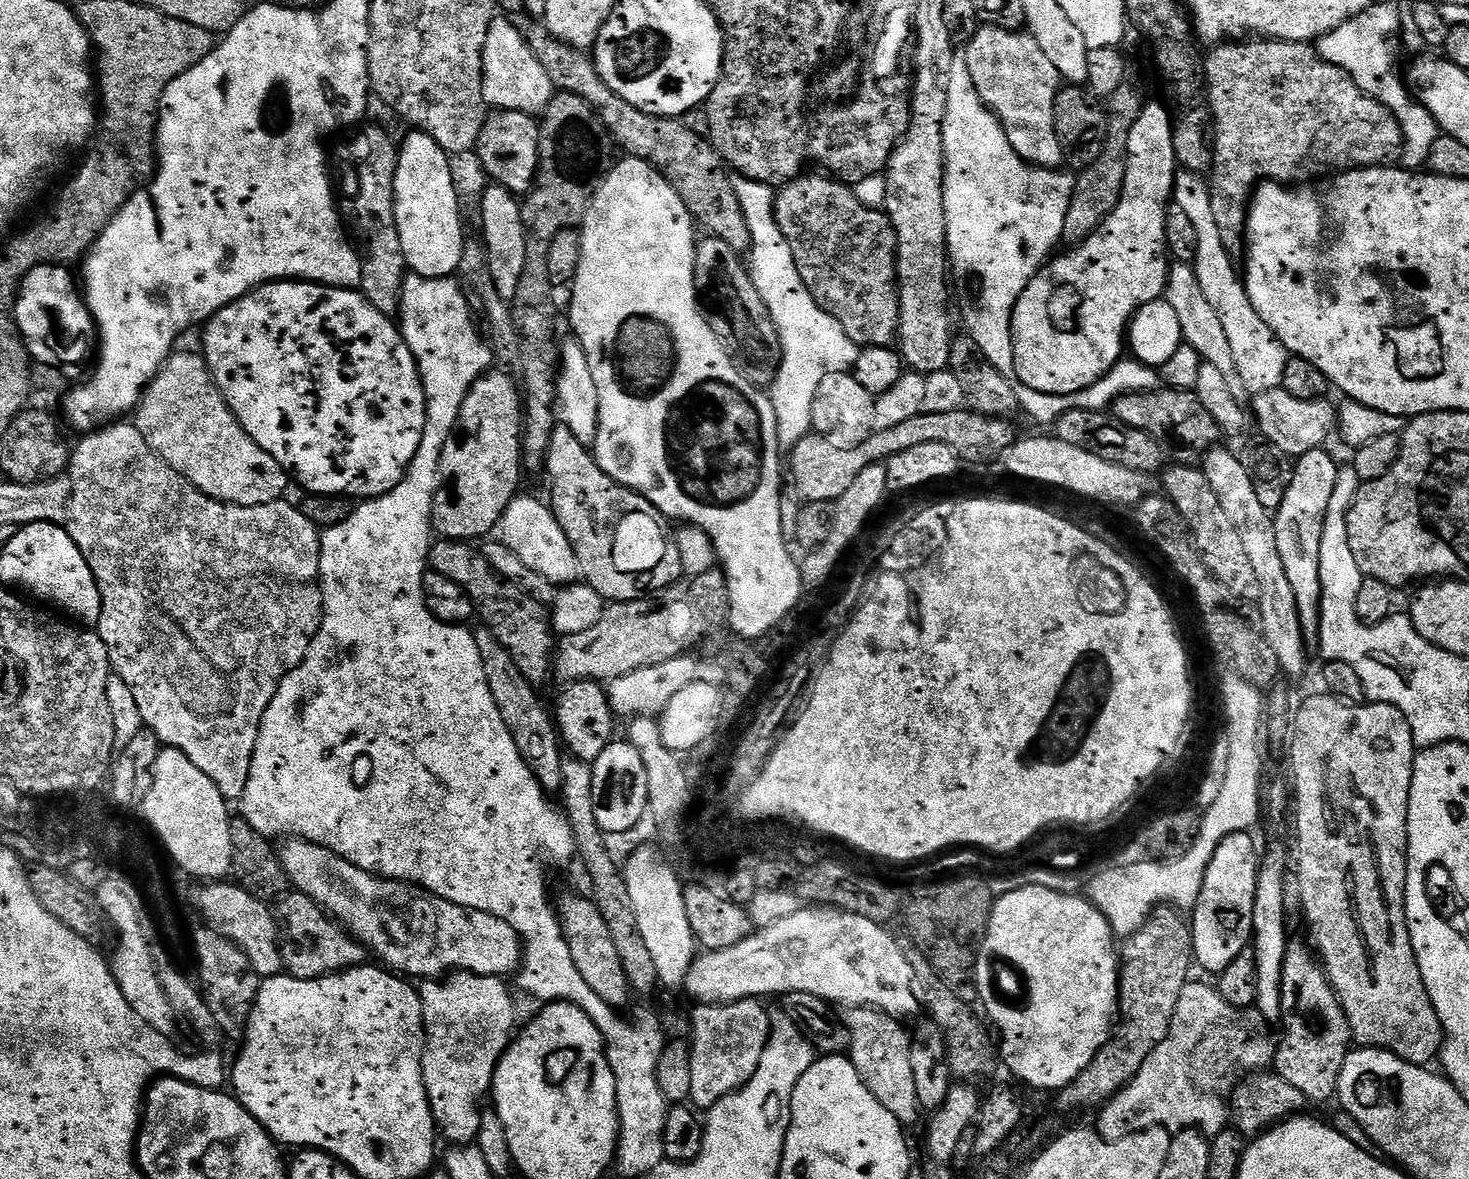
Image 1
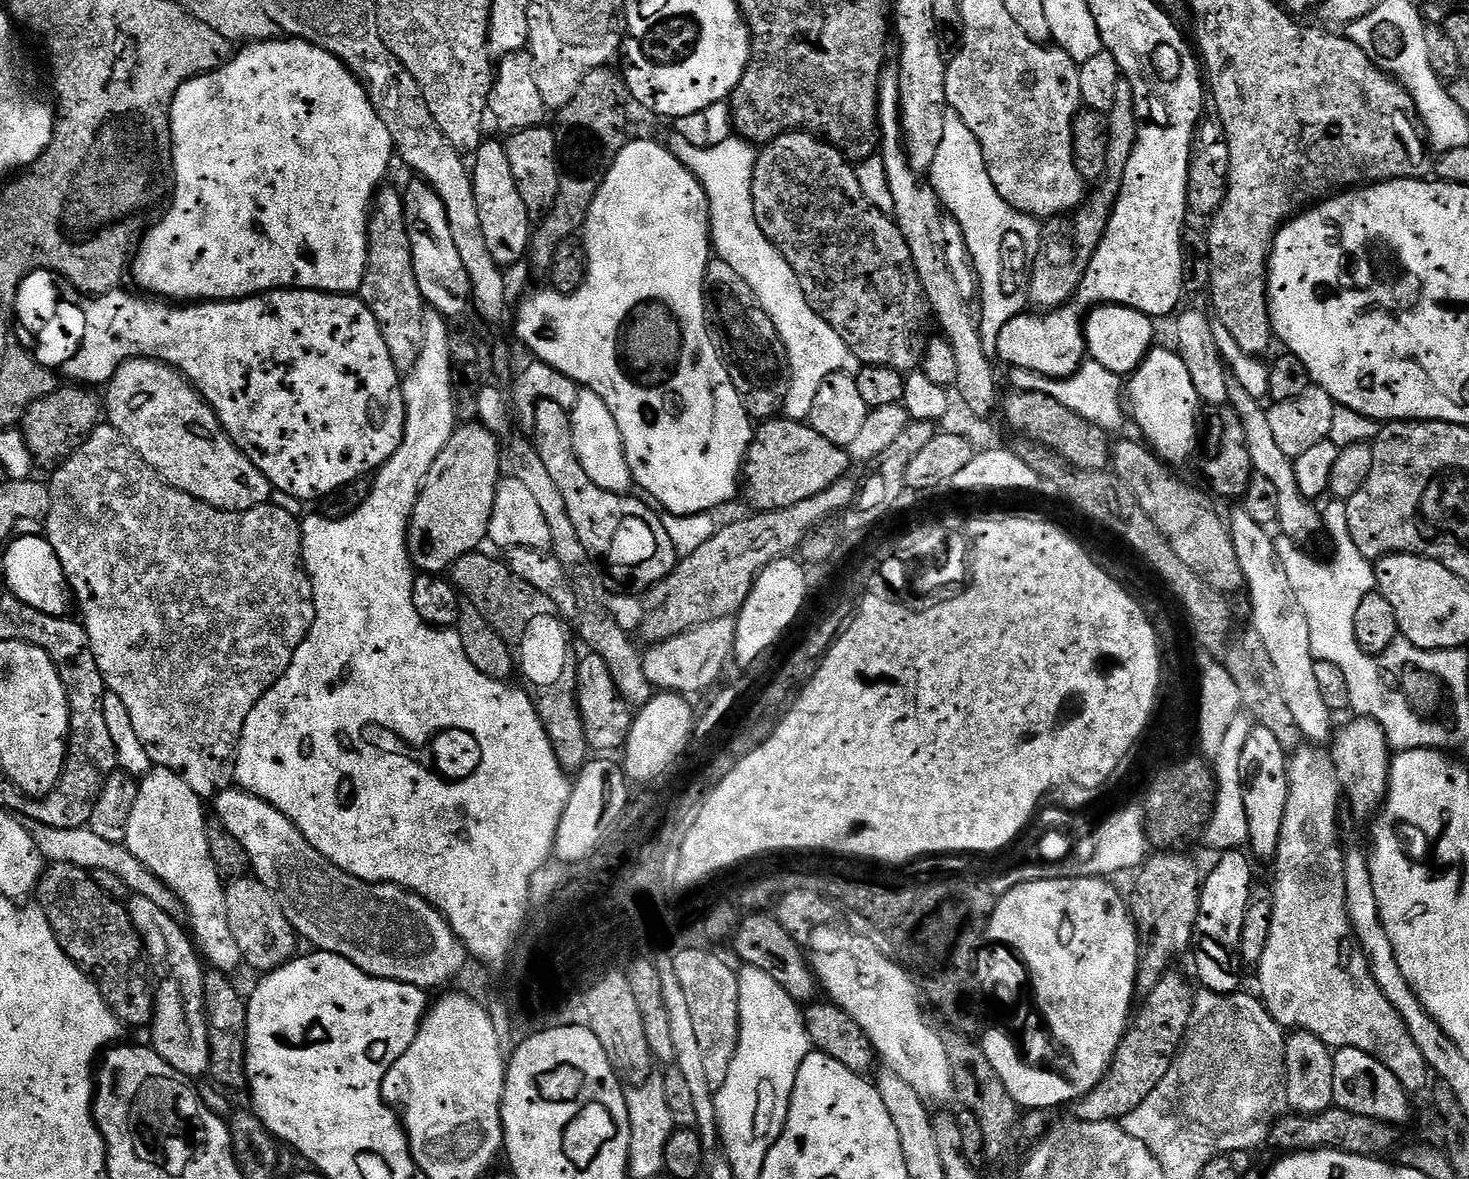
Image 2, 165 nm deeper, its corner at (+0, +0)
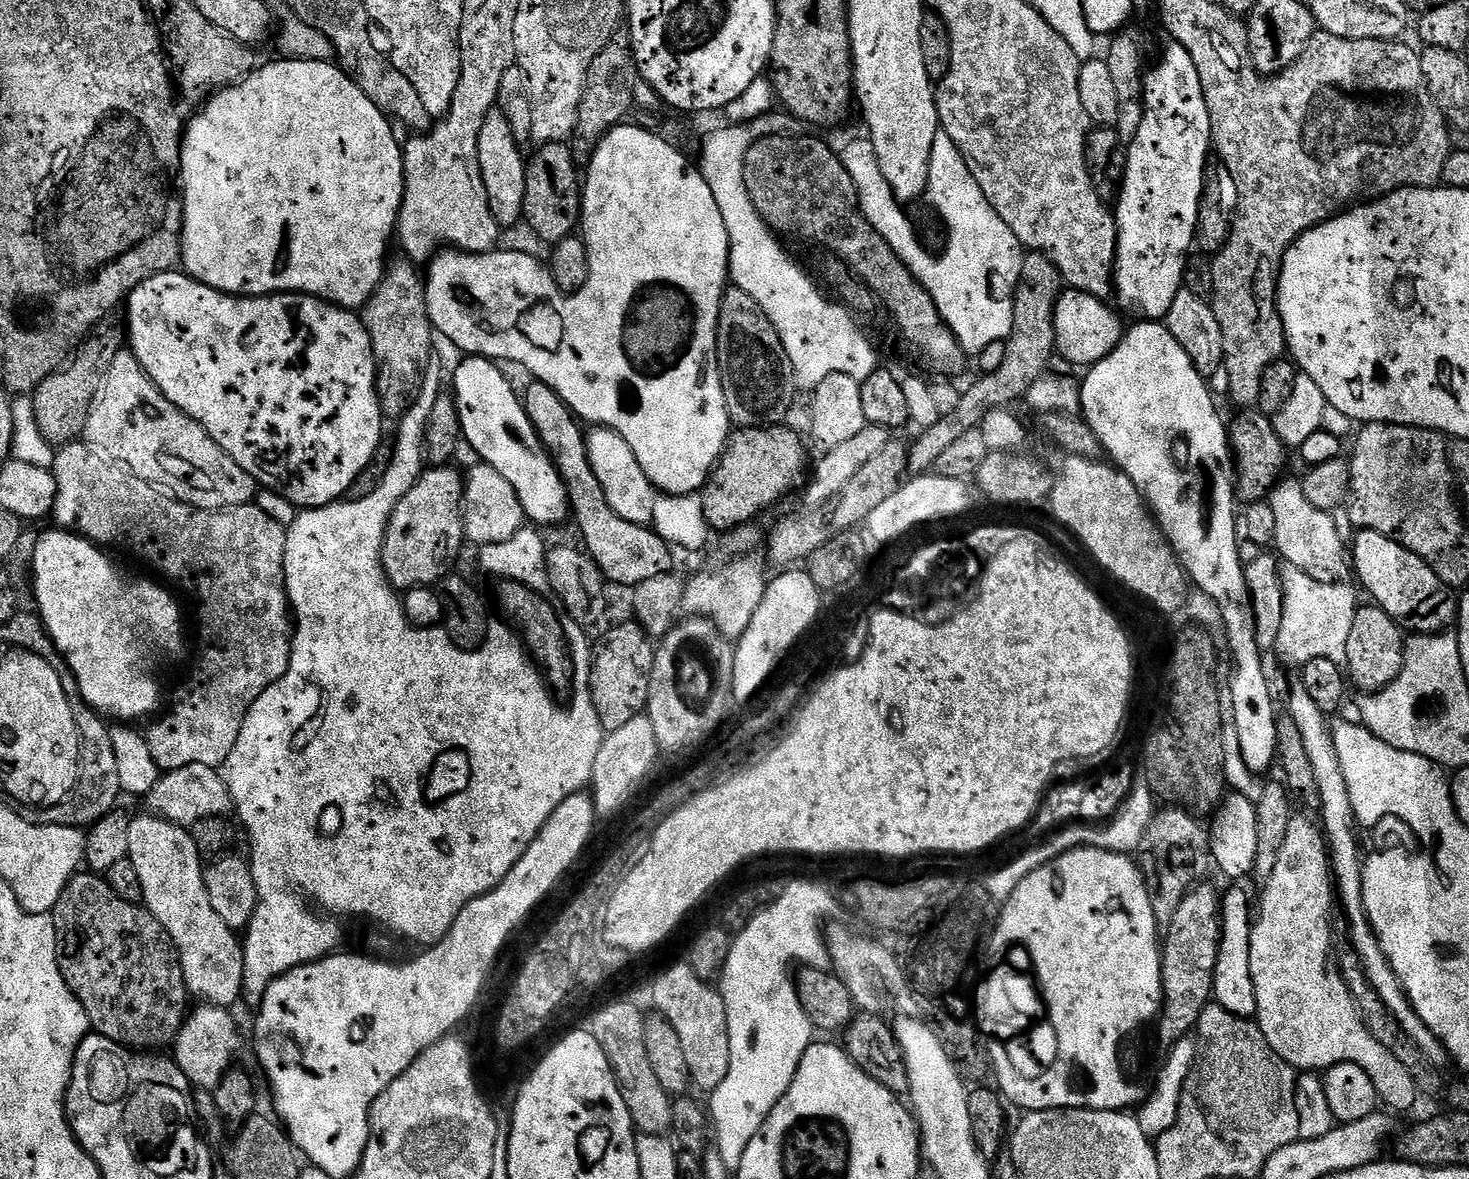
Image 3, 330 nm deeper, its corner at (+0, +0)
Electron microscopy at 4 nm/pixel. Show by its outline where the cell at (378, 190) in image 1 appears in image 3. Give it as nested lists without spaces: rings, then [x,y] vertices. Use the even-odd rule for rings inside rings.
[[[393,259],[385,267],[379,286],[362,309],[364,328],[370,334],[376,359],[376,393],[380,395],[380,410],[388,418],[399,418],[410,411],[420,395],[426,361],[433,355],[434,329],[426,306],[425,277],[411,260],[399,259]]]

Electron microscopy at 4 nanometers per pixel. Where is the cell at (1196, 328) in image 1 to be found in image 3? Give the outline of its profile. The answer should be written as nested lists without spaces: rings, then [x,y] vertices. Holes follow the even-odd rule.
[[[1289,478],[1281,479],[1280,483],[1276,485],[1275,488],[1272,489],[1272,492],[1268,495],[1266,503],[1270,506],[1270,510],[1274,510],[1274,538],[1272,539],[1272,544],[1274,548],[1277,548],[1280,551],[1279,559],[1286,564],[1293,564],[1295,568],[1298,570],[1302,570],[1306,574],[1310,574],[1310,578],[1314,578],[1318,582],[1322,582],[1323,584],[1343,584],[1350,576],[1350,552],[1346,547],[1346,540],[1344,544],[1344,536],[1340,533],[1340,528],[1336,525],[1336,516],[1330,512],[1323,512],[1322,510],[1318,510],[1318,506],[1310,506],[1310,502],[1306,499],[1306,494],[1304,493],[1303,485],[1299,479],[1296,480],[1288,480]]]

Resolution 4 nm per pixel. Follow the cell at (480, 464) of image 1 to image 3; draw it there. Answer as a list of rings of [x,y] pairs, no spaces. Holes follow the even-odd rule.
[[[432,466],[424,472],[416,480],[416,485],[409,490],[403,497],[402,495],[397,499],[395,506],[392,508],[392,517],[388,520],[388,525],[384,531],[384,541],[382,542],[382,550],[380,551],[380,561],[384,567],[384,576],[387,578],[388,583],[397,590],[407,590],[409,588],[422,588],[425,586],[439,585],[440,581],[445,576],[453,571],[452,559],[460,552],[460,547],[465,547],[466,541],[464,539],[464,486],[466,483],[465,477],[460,476],[455,472],[455,467],[452,466]]]

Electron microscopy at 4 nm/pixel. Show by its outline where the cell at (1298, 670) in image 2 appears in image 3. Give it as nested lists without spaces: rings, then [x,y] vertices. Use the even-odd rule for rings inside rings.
[[[1293,687],[1294,690],[1288,696],[1287,715],[1291,716],[1294,726],[1298,726],[1298,734],[1302,734],[1302,742],[1306,742],[1306,755],[1310,757],[1310,766],[1314,766],[1314,782],[1318,782],[1318,794],[1320,795],[1320,815],[1319,823],[1322,825],[1323,837],[1327,845],[1328,859],[1331,863],[1331,879],[1334,881],[1334,892],[1338,897],[1338,904],[1344,907],[1344,912],[1348,915],[1348,936],[1350,946],[1358,954],[1360,964],[1364,967],[1366,978],[1370,986],[1386,1002],[1393,1018],[1400,1023],[1402,1030],[1414,1038],[1418,1050],[1430,1058],[1430,1062],[1437,1066],[1444,1066],[1449,1063],[1450,1057],[1444,1051],[1439,1040],[1428,1031],[1418,1018],[1418,1014],[1408,1003],[1396,975],[1392,973],[1392,968],[1388,964],[1388,959],[1384,956],[1384,951],[1380,945],[1380,940],[1376,937],[1376,932],[1372,929],[1372,923],[1368,921],[1368,915],[1364,909],[1364,900],[1360,897],[1360,873],[1362,871],[1362,851],[1360,844],[1356,841],[1358,825],[1356,816],[1352,813],[1351,806],[1348,805],[1348,792],[1344,789],[1344,780],[1340,776],[1340,766],[1336,762],[1336,754],[1332,751],[1332,741],[1330,739],[1330,728],[1324,720],[1326,713],[1318,710],[1310,694],[1302,687]]]

